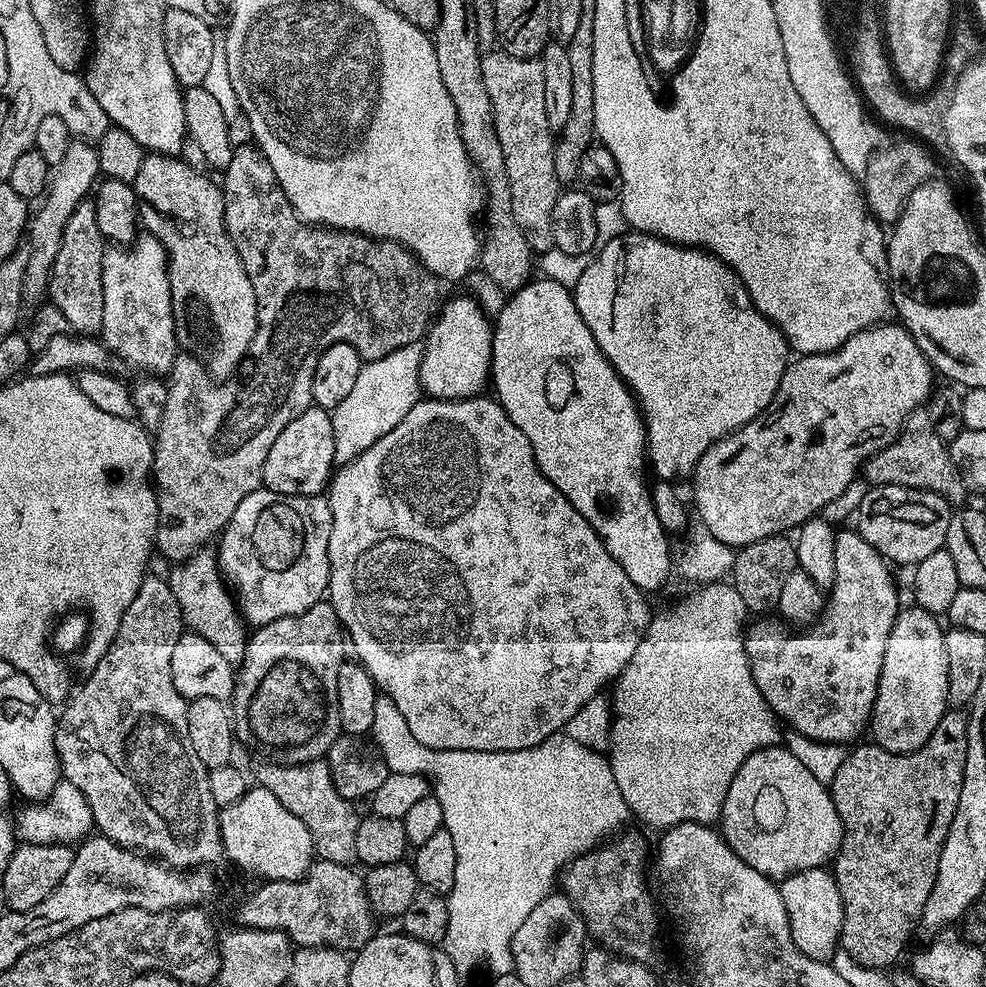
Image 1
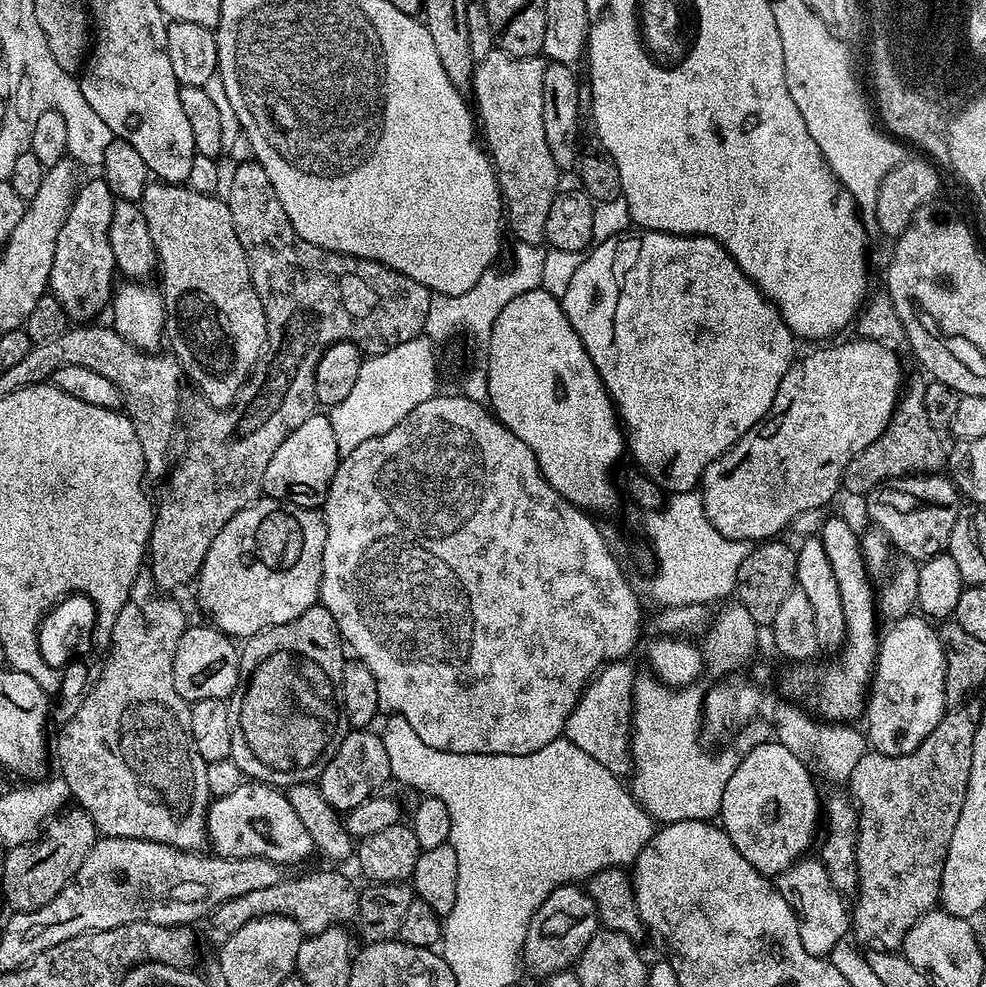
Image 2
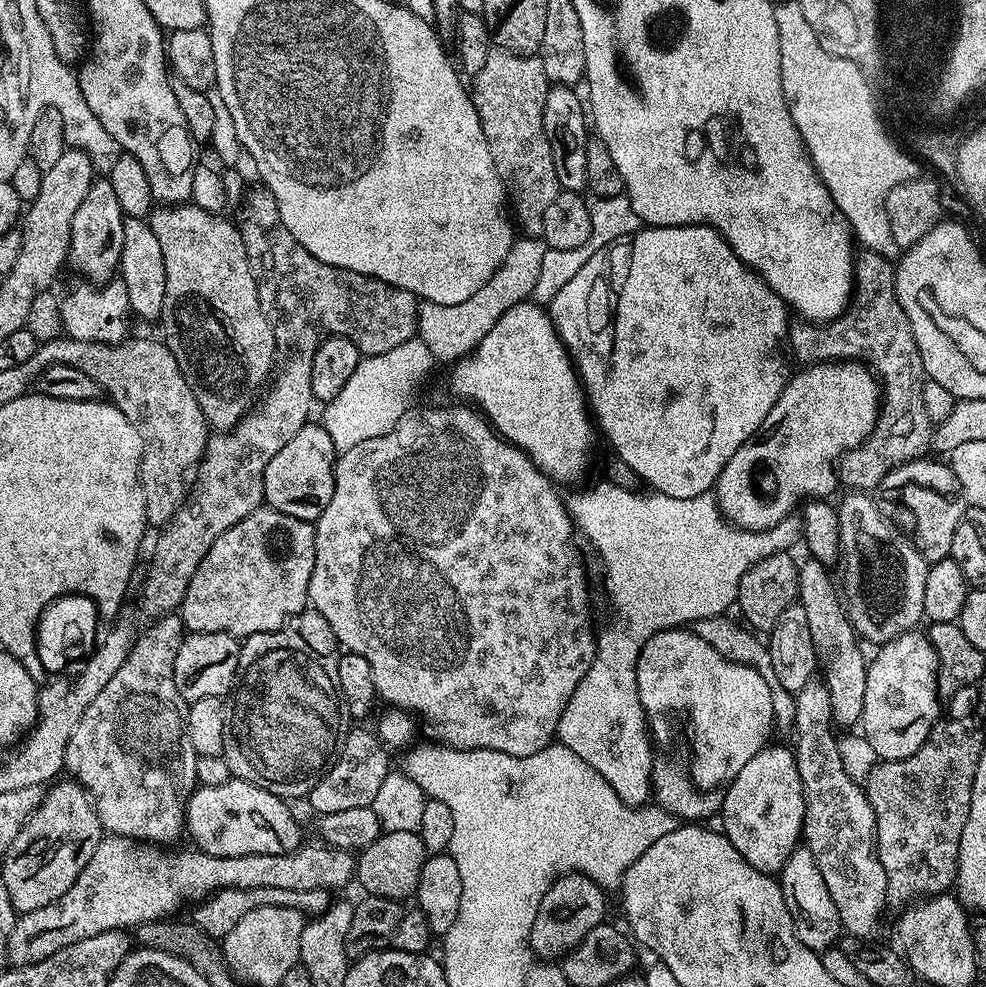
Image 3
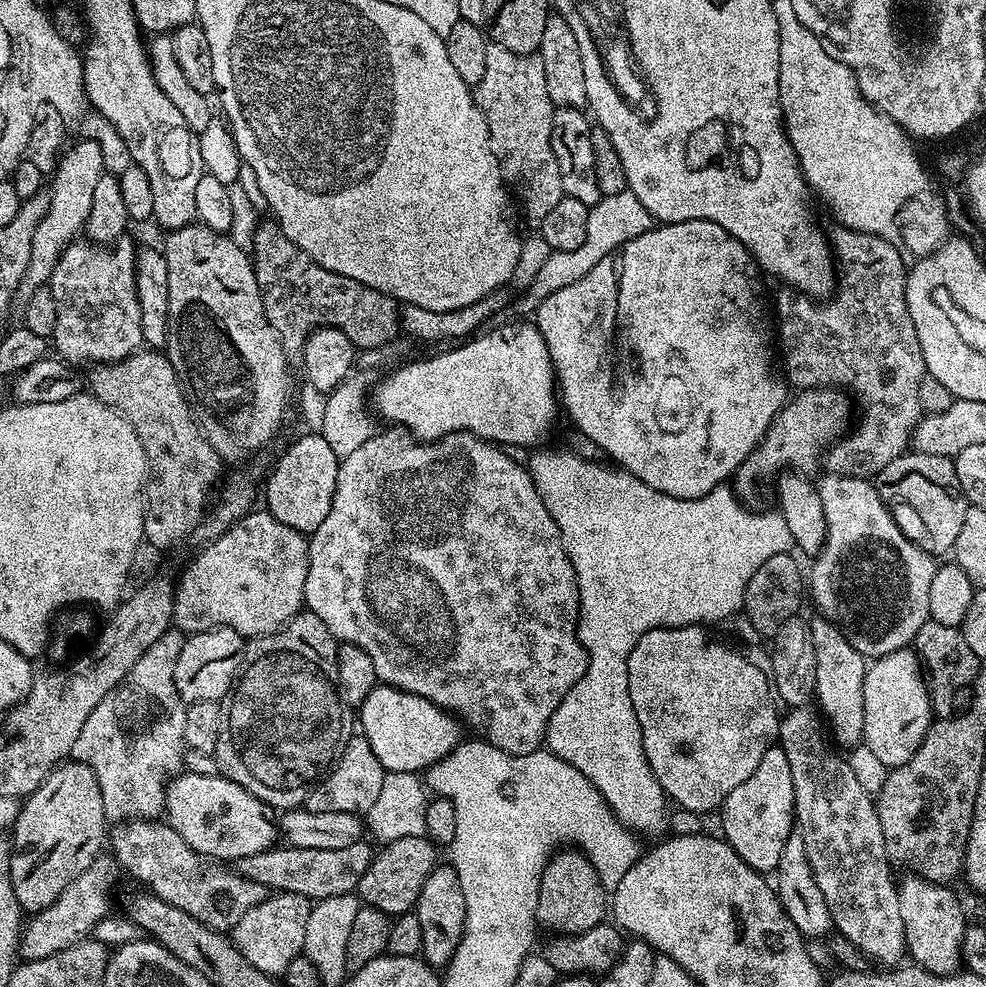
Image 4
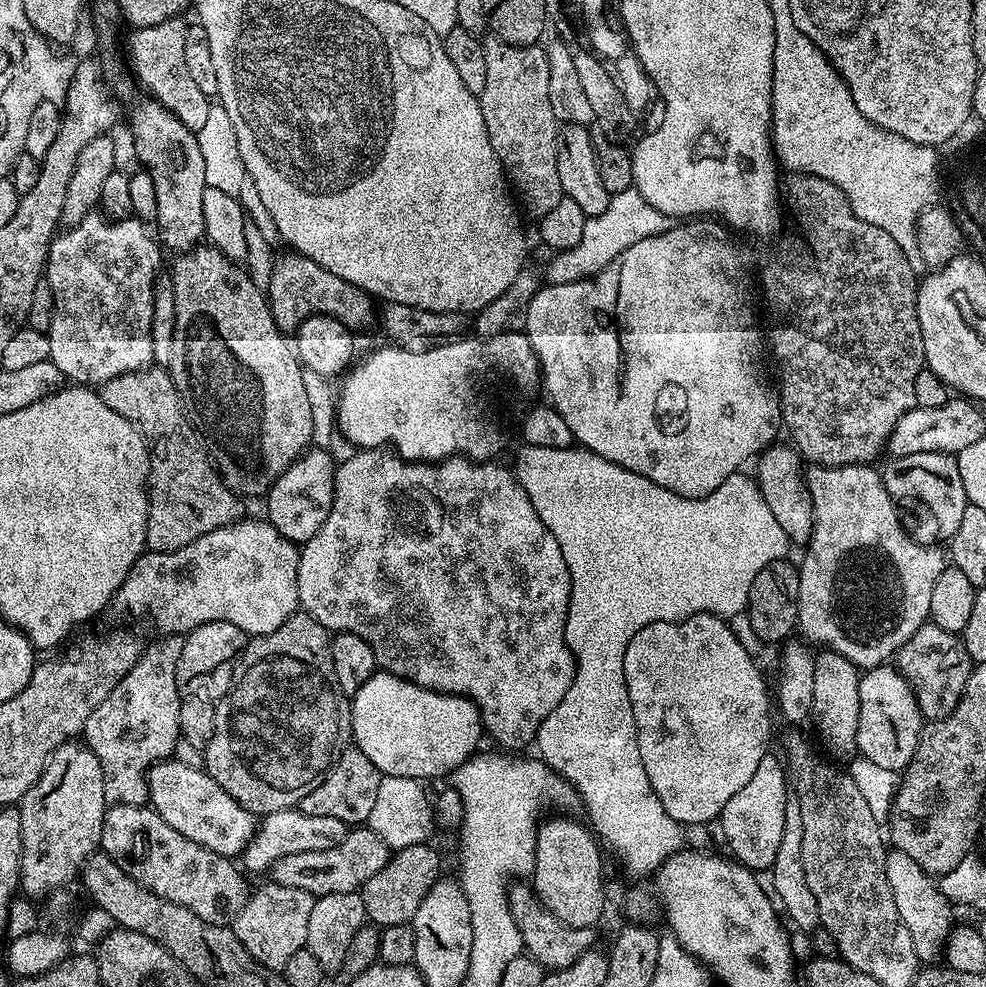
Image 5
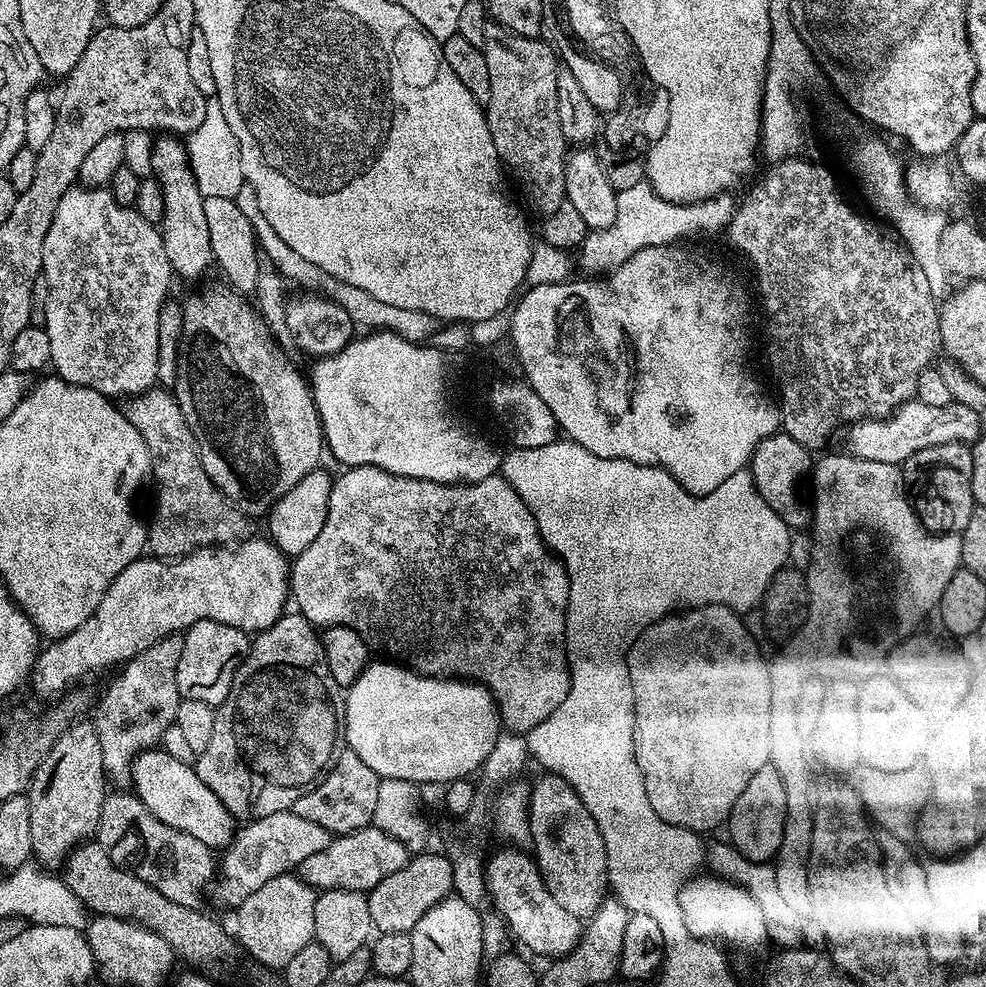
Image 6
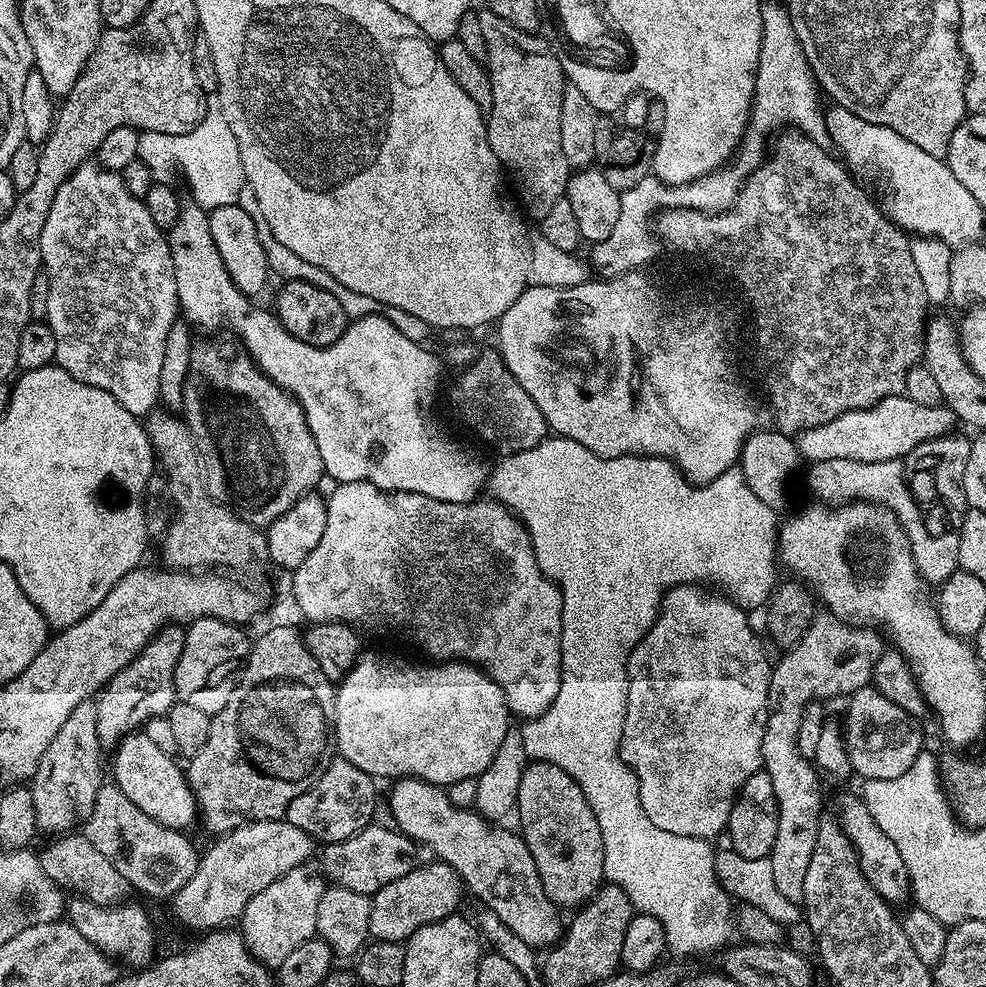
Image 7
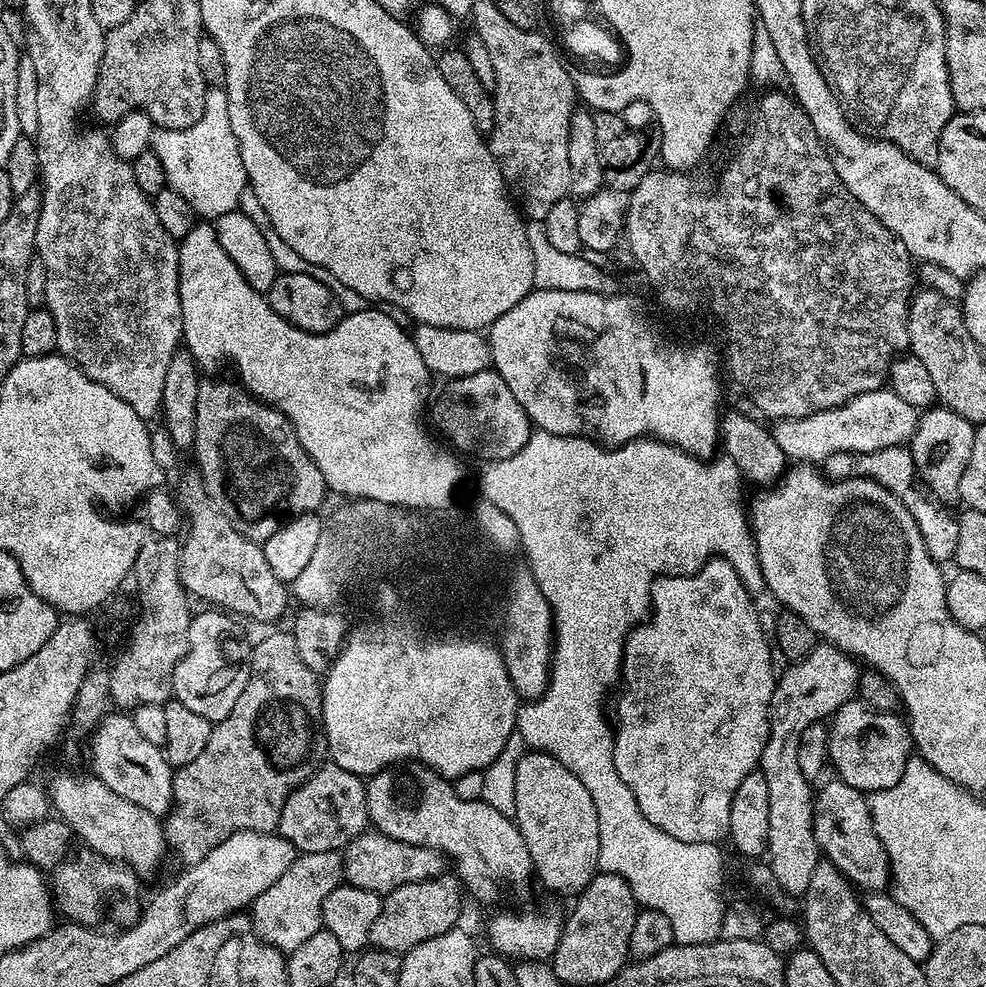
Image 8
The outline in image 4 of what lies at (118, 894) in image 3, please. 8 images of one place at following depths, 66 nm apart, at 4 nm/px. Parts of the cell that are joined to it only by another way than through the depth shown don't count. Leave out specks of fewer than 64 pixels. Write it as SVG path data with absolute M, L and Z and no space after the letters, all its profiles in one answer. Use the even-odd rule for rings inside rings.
M359 840L354 846L342 846L342 850L314 850L273 846L258 854L235 861L235 871L240 875L266 886L272 892L302 894L310 901L334 898L338 894L353 894L359 889L362 874L370 870L374 848L368 842ZM111 855L97 856L90 867L82 870L82 874L78 874L78 878L74 878L74 882L70 882L70 886L62 890L62 894L52 905L35 913L29 919L32 921L23 925L19 959L26 961L46 958L91 937L95 924L109 915L111 908L108 907L112 904L112 887L116 884L116 872L118 873L118 865Z

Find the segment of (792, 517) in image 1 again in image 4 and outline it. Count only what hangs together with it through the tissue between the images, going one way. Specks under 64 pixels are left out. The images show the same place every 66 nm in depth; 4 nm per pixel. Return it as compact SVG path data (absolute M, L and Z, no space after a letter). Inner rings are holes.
M825 386L822 388L805 388L797 391L785 403L784 408L774 419L766 430L766 434L760 439L760 444L742 462L742 466L737 470L734 477L734 491L740 498L740 503L753 509L760 510L764 504L773 499L774 485L778 477L785 470L795 470L807 473L808 468L817 467L821 459L822 450L827 449L828 445L839 440L841 436L849 431L850 425L854 420L854 404L848 401L849 393L835 386Z

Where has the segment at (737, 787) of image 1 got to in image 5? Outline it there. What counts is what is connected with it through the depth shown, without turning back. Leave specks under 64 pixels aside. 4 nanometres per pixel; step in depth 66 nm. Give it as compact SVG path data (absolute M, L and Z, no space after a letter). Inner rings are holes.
M769 754L758 762L758 770L754 770L750 782L726 802L718 817L720 832L733 852L729 853L744 867L753 870L771 869L774 858L778 858L778 846L782 846L782 830L790 807L790 780L781 757L777 756Z

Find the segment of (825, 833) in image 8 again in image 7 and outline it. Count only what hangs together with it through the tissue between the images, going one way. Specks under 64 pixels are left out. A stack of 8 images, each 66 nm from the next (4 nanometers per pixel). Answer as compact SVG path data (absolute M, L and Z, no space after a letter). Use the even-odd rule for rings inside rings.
M844 792L836 800L836 808L840 811L838 819L841 826L844 827L844 833L848 835L850 842L854 846L856 862L860 865L866 882L870 882L870 886L874 886L874 890L884 900L895 902L895 900L905 899L907 901L910 896L910 885L906 862L902 862L902 854L898 854L898 846L894 846L894 842L890 838L886 838L886 834L882 834L882 830L878 830L878 822L874 822L874 814L870 814L863 795L856 794L856 796L851 796L850 793Z

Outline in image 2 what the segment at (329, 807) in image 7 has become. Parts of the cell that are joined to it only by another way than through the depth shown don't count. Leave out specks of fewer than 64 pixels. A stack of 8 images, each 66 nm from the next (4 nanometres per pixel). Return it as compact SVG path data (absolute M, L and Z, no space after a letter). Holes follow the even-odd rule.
M348 730L341 735L334 758L330 758L322 770L318 787L328 805L341 814L347 814L354 810L354 806L362 806L362 802L377 795L383 789L380 787L391 780L390 761L380 735L372 730Z

